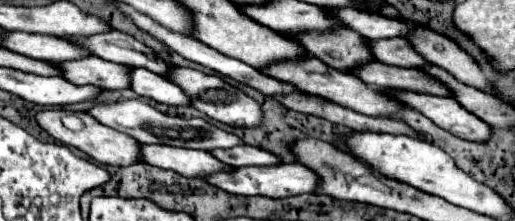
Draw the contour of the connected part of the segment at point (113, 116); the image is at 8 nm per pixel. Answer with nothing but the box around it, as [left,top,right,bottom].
[88,99,242,149]

